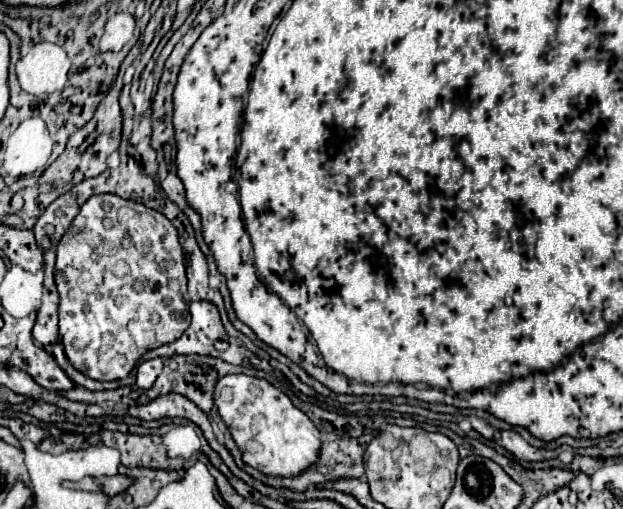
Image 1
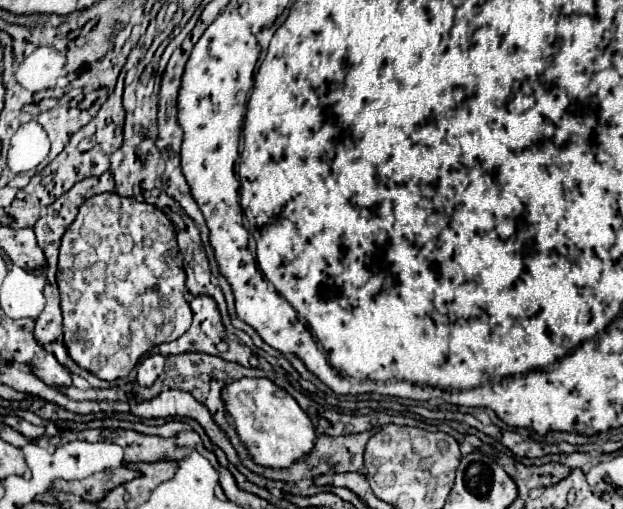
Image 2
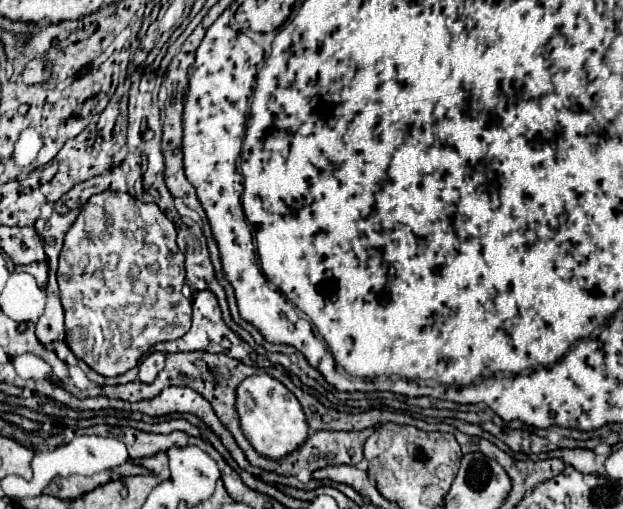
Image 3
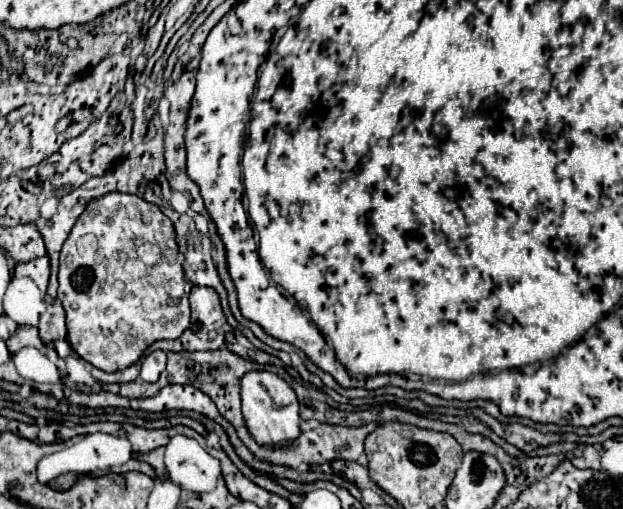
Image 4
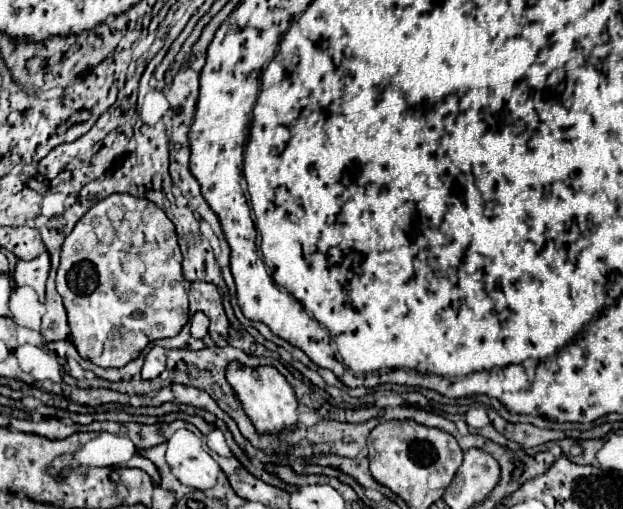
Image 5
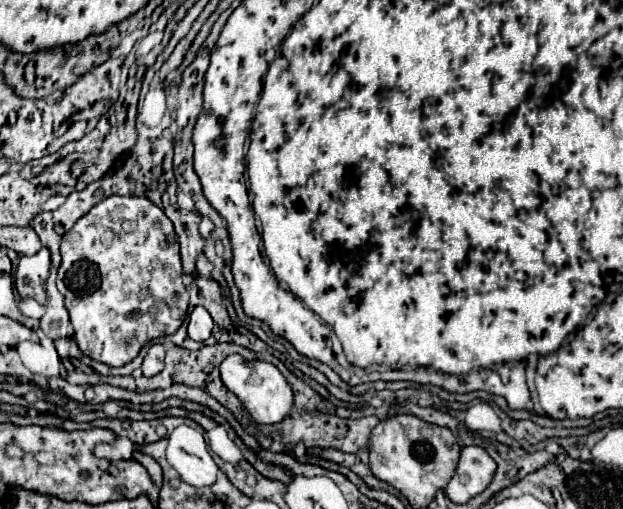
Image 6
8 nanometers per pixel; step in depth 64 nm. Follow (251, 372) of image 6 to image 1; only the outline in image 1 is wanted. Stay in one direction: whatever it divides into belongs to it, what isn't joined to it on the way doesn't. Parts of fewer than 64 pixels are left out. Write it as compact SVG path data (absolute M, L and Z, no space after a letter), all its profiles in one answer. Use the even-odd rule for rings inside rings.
M226 374L216 382L214 404L240 448L244 464L260 470L262 474L280 478L298 476L318 460L322 448L318 428L282 390L274 388L266 380L246 374Z

